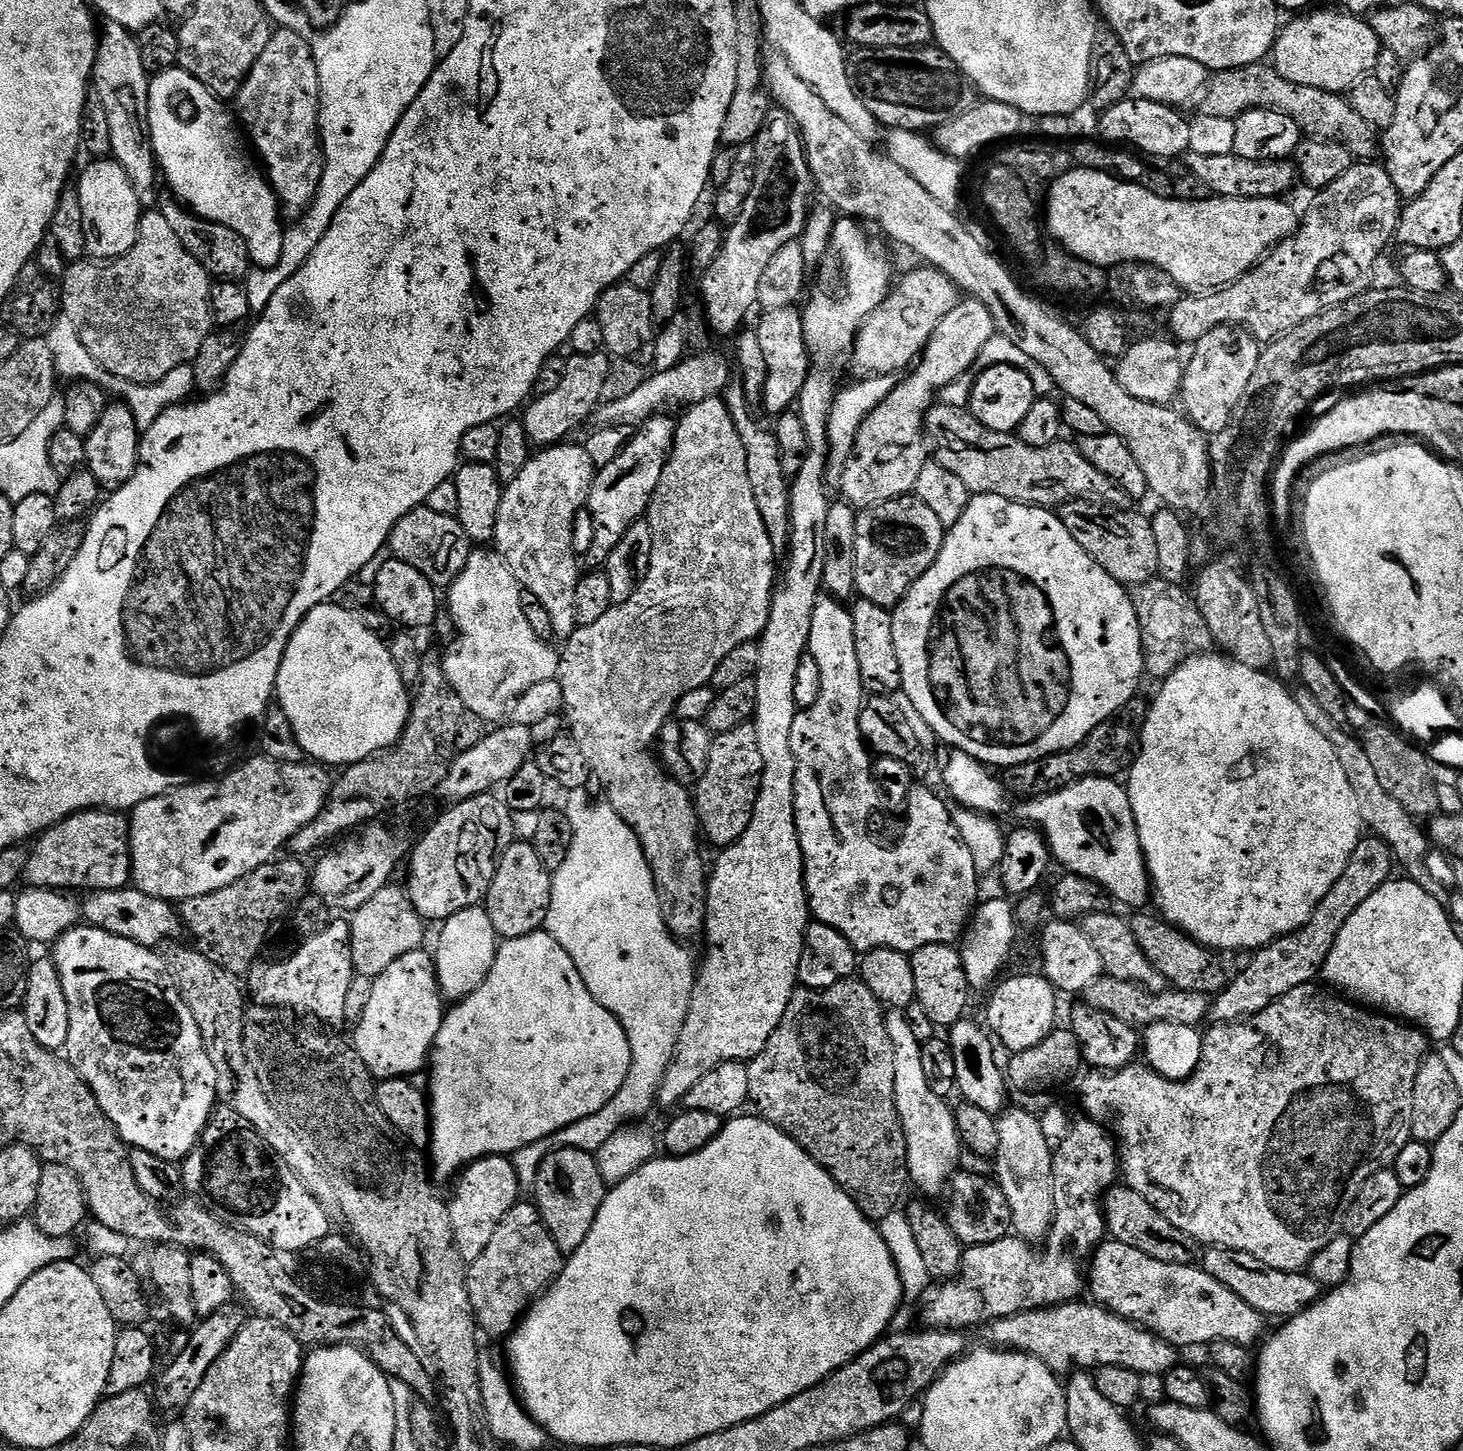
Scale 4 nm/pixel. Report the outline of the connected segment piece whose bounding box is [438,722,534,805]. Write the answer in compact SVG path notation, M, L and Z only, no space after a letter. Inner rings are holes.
M511 722L501 723L493 727L471 750L457 751L452 759L450 770L446 778L442 778L438 789L438 796L448 800L449 805L461 804L475 796L482 796L499 789L507 780L514 778L518 770L522 770L524 764L529 763L533 755L534 745L532 742L532 730L526 726L518 726Z

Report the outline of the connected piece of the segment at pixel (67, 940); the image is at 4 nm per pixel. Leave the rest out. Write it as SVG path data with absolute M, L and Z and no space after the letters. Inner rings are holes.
M77 926L63 932L57 938L50 952L50 959L55 962L58 974L62 978L62 994L66 994L66 1006L70 1010L70 1028L66 1034L62 1052L72 1069L85 1080L106 1118L116 1127L116 1133L122 1137L129 1149L141 1148L150 1150L150 1154L158 1154L158 1158L166 1158L173 1162L183 1162L194 1150L199 1142L200 1135L206 1130L212 1113L218 1107L216 1087L218 1076L214 1074L214 1064L210 1062L210 1056L206 1054L206 1048L202 1042L202 1034L198 1030L198 1024L194 1022L194 1014L190 1014L190 1008L182 998L182 994L172 981L168 973L168 964L164 961L159 951L148 948L138 942L130 942L121 936L110 934L104 928L93 928L91 926Z

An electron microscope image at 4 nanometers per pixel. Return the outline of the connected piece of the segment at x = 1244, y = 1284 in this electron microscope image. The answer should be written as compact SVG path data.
M1208 1246L1203 1249L1204 1261L1202 1267L1210 1278L1218 1278L1226 1290L1234 1290L1242 1302L1254 1306L1261 1316L1271 1318L1291 1318L1300 1312L1305 1312L1309 1306L1316 1303L1322 1295L1322 1285L1315 1281L1307 1271L1283 1272L1274 1270L1274 1266L1266 1266L1266 1262L1258 1262L1254 1254L1246 1254L1233 1248L1217 1248Z

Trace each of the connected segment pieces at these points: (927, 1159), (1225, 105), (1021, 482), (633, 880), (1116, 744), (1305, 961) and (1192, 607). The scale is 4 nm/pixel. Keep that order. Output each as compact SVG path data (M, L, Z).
M889 1011L884 1021L890 1034L890 1042L894 1046L894 1094L906 1138L908 1175L911 1183L917 1184L926 1195L936 1196L939 1192L941 1195L947 1189L949 1180L961 1167L962 1145L956 1125L956 1113L947 1099L931 1092L925 1067L922 1066L922 1041L914 1038L910 1022L903 1011Z
M1264 62L1215 73L1199 97L1199 104L1198 112L1201 116L1230 118L1234 121L1242 114L1259 108L1286 114L1286 118L1294 118L1305 137L1338 142L1346 146L1352 157L1360 162L1375 161L1382 148L1378 129L1370 126L1362 114L1355 112L1343 95L1323 92L1314 86L1298 86L1298 82L1286 82L1282 74Z
M940 402L933 403L932 408L925 415L924 434L934 459L942 466L946 466L950 474L962 478L962 482L966 482L969 493L977 496L994 494L998 498L1006 498L1016 504L1033 504L1035 508L1049 510L1059 509L1061 504L1068 504L1071 500L1085 498L1111 504L1113 508L1127 509L1129 507L1129 496L1110 478L1106 478L1102 470L1090 466L1090 462L1086 462L1086 458L1080 453L1075 443L1061 442L1050 446L1026 446L1026 442L1022 442L1019 435L1011 432L995 432L982 426L982 422L978 422L978 418L974 418L967 407L960 405L959 408L956 404L940 404Z
M579 788L567 793L568 808L566 807L566 815L572 827L572 841L570 842L570 850L566 854L566 862L562 862L562 866L555 869L552 878L550 910L546 914L544 928L552 935L554 942L558 942L558 946L562 946L562 950L566 950L566 954L570 954L574 966L578 966L578 974L582 974L582 982L586 982L586 990L590 990L590 994L594 994L594 998L598 1003L606 1010L610 1010L610 1014L614 1014L614 1018L618 1018L622 1030L626 1030L626 1038L630 1042L630 1074L626 1074L626 1082L622 1082L622 1090L618 1090L618 1094L614 1094L614 1098L610 1098L610 1102L606 1102L606 1106L602 1106L602 1110L598 1110L598 1114L594 1114L590 1118L582 1118L582 1122L574 1122L574 1126L566 1126L558 1134L554 1134L550 1138L542 1138L538 1142L530 1142L530 1146L522 1146L522 1150L512 1153L510 1159L514 1170L518 1174L521 1189L524 1190L535 1189L538 1170L542 1166L542 1162L552 1152L556 1152L560 1148L577 1148L595 1154L612 1135L618 1134L618 1130L622 1130L628 1124L643 1121L645 1119L643 1116L652 1107L654 1109L657 1107L660 1080L664 1076L664 1071L668 1068L668 1063L676 1053L676 1040L686 1022L686 1014L690 1010L690 998L696 985L697 961L692 961L691 954L684 949L687 947L669 932L666 922L662 918L662 910L658 906L658 894L654 886L654 874L646 862L646 854L642 850L634 830L630 830L630 826L626 826L624 819L616 813L614 806L608 804L607 799L599 798L600 800L595 800L590 793L591 791L588 788Z
M1134 698L1122 706L1102 726L1094 726L1090 734L1078 746L1065 752L1055 752L1041 760L1031 760L1013 768L1003 769L1002 783L1009 793L1019 798L1046 796L1051 792L1062 790L1079 780L1101 776L1107 780L1120 778L1131 768L1133 759L1138 751L1140 732L1148 717L1149 701Z
M1371 834L1361 835L1358 846L1354 846L1354 854L1350 854L1346 870L1342 870L1342 878L1338 878L1338 882L1330 886L1330 894L1318 902L1314 914L1310 914L1310 922L1259 949L1251 957L1253 960L1237 976L1235 973L1222 991L1216 993L1210 1004L1211 1023L1233 1024L1236 1020L1245 1020L1266 1010L1266 1006L1290 994L1290 990L1313 983L1323 973L1326 958L1350 914L1354 914L1354 910L1358 910L1358 906L1362 906L1374 890L1393 879L1392 868L1394 857L1388 843Z
M1157 578L1135 585L1130 592L1142 638L1144 670L1156 682L1163 682L1192 656L1211 653L1214 648L1210 626L1206 626L1206 618L1202 618L1193 593L1186 589L1187 587Z

